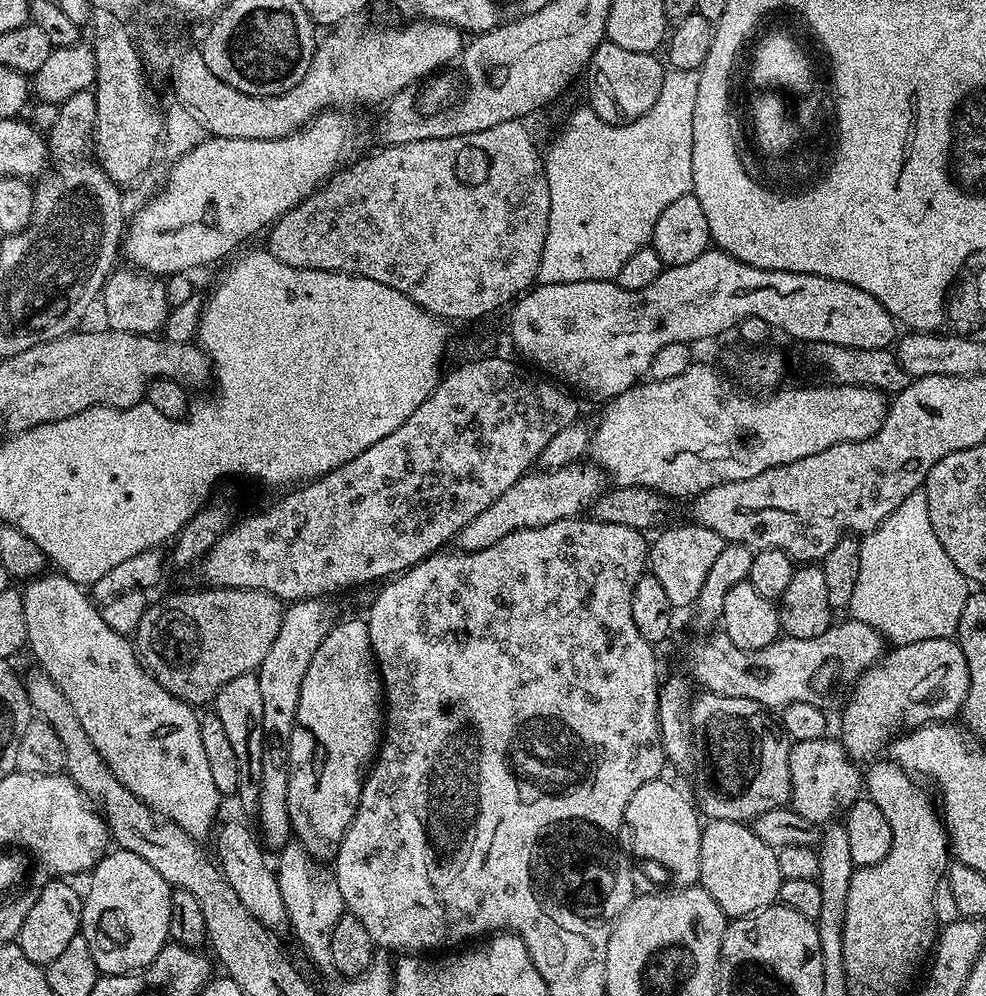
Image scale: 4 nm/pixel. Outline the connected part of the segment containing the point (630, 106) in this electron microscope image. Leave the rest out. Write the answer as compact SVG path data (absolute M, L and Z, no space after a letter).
M605 42L594 50L586 69L588 76L587 103L602 118L611 124L629 124L646 114L658 94L662 94L662 82L666 71L659 55L638 50L625 50L623 46Z

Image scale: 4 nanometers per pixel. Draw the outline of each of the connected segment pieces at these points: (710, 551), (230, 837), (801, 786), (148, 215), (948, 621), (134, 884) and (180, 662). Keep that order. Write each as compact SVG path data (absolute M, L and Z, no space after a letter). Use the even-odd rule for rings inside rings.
M695 522L676 524L673 528L665 527L660 537L651 541L648 550L648 568L654 578L658 578L666 598L670 598L673 609L691 609L698 598L698 590L706 583L706 574L712 563L722 554L725 540L714 530Z
M228 820L224 825L222 824L214 832L214 837L216 836L214 856L226 882L230 882L230 886L234 886L242 906L246 906L246 910L250 910L250 914L254 914L254 918L258 918L258 922L262 922L262 926L266 926L269 930L285 927L288 924L286 906L282 902L282 894L276 881L273 865L264 857L265 849L262 847L257 833L253 829L251 832L246 825L239 824L236 820Z
M836 738L795 741L789 751L790 782L792 799L790 806L806 822L823 826L833 819L835 812L847 813L854 801L862 796L862 772L844 751L843 744Z
M340 110L322 112L312 120L312 123L305 124L297 132L293 132L290 136L283 136L280 140L247 140L246 138L222 138L221 136L209 135L200 145L195 146L181 160L167 169L168 182L165 184L164 189L133 220L131 217L122 241L123 255L128 255L127 263L135 266L139 271L161 278L170 277L175 272L191 273L193 271L192 268L200 268L203 264L212 264L215 260L220 260L223 256L230 255L243 240L248 240L251 236L258 235L260 231L261 235L265 229L275 224L280 217L285 216L291 208L298 206L308 196L311 196L317 188L327 184L337 172L341 171L342 166L349 163L348 156L353 155L352 157L355 157L357 155L357 153L355 154L356 128L344 116L347 115Z
M921 490L910 494L910 498L894 510L894 514L860 540L858 582L847 611L851 619L864 622L892 646L926 642L930 638L951 640L959 630L959 619L969 593L969 580L958 570L958 566L954 566L954 562L950 562L950 554L942 550L942 542L938 542L938 534L934 534L934 526L930 526L928 499Z
M112 850L96 863L90 879L88 893L85 891L82 896L84 909L80 922L98 970L105 976L127 976L148 968L170 940L172 888L166 878L146 858Z
M203 587L197 592L176 592L157 604L149 603L134 633L134 647L148 673L170 694L193 706L211 705L226 682L259 669L262 658L274 646L274 638L278 638L285 610L278 597L257 588Z

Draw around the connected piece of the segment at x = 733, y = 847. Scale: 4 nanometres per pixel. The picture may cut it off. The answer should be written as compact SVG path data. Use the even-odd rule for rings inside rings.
M708 820L700 830L700 878L699 887L705 888L718 902L718 906L729 918L738 916L752 916L763 908L771 908L777 903L780 895L780 881L778 870L777 849L766 846L758 834L752 832L747 823L739 820Z

